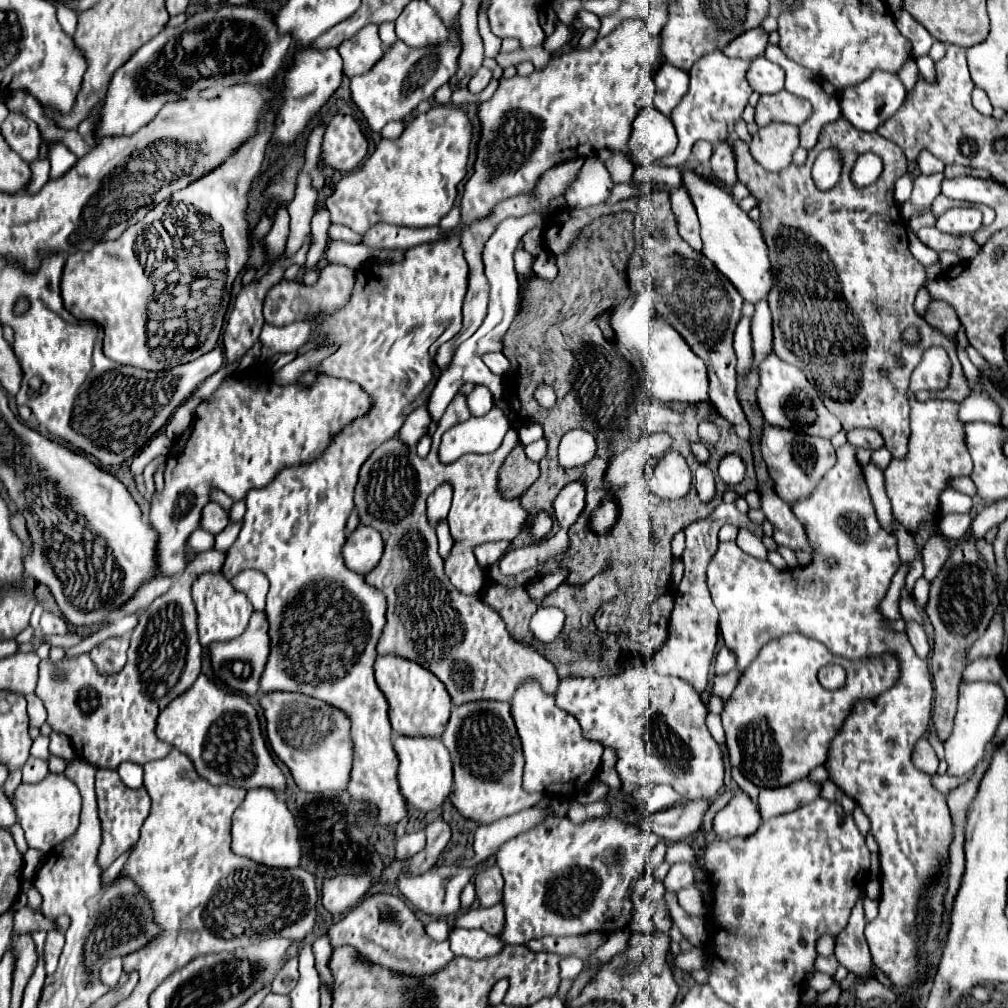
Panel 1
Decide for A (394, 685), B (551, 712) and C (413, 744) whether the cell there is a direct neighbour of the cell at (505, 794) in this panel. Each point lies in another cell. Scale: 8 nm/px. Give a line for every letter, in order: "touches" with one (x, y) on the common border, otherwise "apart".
A: touches (447, 721)
B: touches (522, 753)
C: touches (451, 765)

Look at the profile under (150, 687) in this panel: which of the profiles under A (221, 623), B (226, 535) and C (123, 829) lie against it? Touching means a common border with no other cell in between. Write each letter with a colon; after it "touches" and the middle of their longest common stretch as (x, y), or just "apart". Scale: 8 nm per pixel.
A: touches (195, 608)
B: touches (219, 550)
C: touches (108, 769)

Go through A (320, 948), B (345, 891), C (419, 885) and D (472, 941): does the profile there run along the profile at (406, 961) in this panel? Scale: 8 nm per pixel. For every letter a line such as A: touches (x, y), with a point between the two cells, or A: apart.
A: touches (329, 941)
B: touches (351, 908)
C: touches (410, 905)
D: touches (450, 948)

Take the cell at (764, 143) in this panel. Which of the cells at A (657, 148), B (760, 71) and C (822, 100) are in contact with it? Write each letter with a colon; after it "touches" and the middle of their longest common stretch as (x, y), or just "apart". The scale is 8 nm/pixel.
A: apart
B: apart
C: touches (798, 136)

